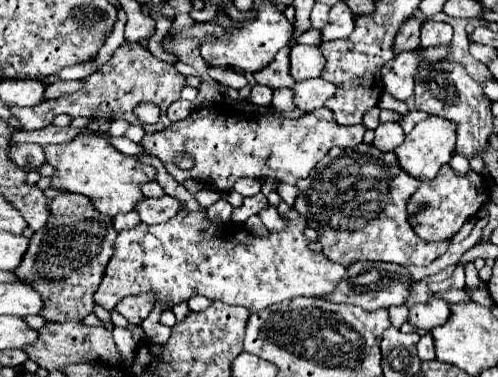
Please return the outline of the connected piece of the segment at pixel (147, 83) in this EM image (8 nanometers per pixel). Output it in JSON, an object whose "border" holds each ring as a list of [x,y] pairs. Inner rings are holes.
{"border":[[[122,44],[114,56],[92,76],[88,76],[84,90],[78,90],[74,94],[62,96],[52,100],[44,106],[44,110],[52,110],[54,114],[70,114],[72,118],[84,116],[84,118],[106,118],[106,120],[118,120],[124,118],[130,124],[138,124],[138,118],[134,114],[134,108],[142,102],[152,102],[160,108],[160,120],[156,124],[146,124],[146,132],[158,132],[170,126],[170,120],[166,118],[168,106],[180,98],[180,90],[186,84],[184,76],[176,72],[176,68],[164,60],[158,60],[152,56],[150,50],[142,48],[140,44]]]}

